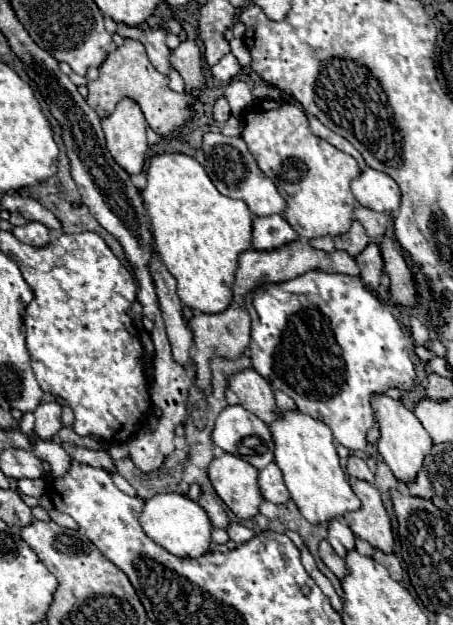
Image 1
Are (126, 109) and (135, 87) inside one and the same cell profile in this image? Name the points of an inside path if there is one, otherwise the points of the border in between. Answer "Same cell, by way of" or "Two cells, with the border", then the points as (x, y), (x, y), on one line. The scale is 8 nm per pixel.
Two cells, with the border (102, 119), (112, 114), (117, 104), (123, 98), (129, 97), (135, 100), (141, 107), (148, 127)

